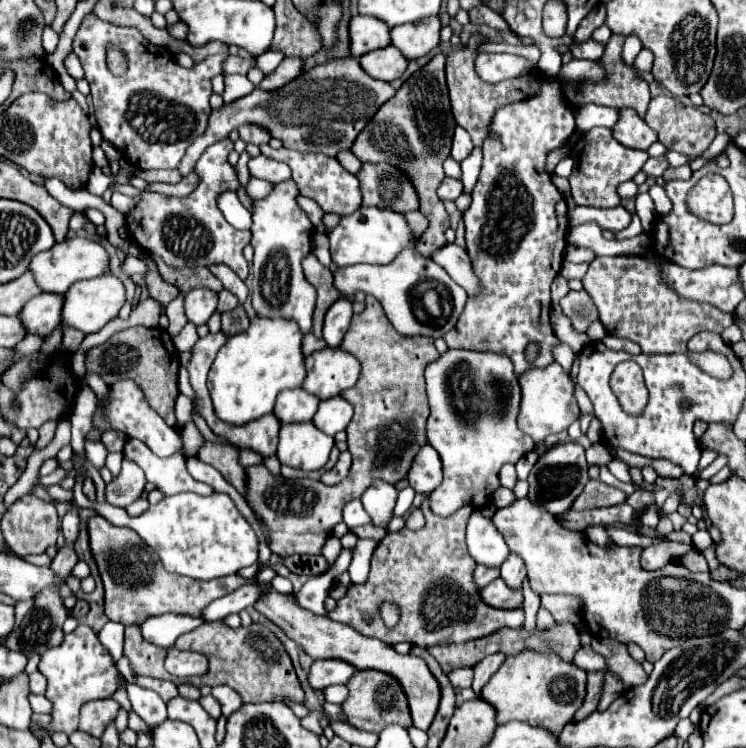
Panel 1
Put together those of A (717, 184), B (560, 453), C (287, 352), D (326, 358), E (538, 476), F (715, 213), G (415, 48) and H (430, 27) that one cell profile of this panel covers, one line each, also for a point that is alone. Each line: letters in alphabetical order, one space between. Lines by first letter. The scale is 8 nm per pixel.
A F
B E
C
D
G H

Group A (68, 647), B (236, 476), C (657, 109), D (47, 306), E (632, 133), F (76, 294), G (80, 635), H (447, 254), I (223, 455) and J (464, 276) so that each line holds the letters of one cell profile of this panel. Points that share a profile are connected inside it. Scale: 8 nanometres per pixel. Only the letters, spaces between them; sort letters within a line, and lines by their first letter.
A G
B I
C
D
E
F
H J

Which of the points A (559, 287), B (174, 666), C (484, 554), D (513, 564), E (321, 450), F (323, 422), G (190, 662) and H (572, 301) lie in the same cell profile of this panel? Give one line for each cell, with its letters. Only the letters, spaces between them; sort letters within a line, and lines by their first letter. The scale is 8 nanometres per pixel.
A
B G
C
D
E
F
H

